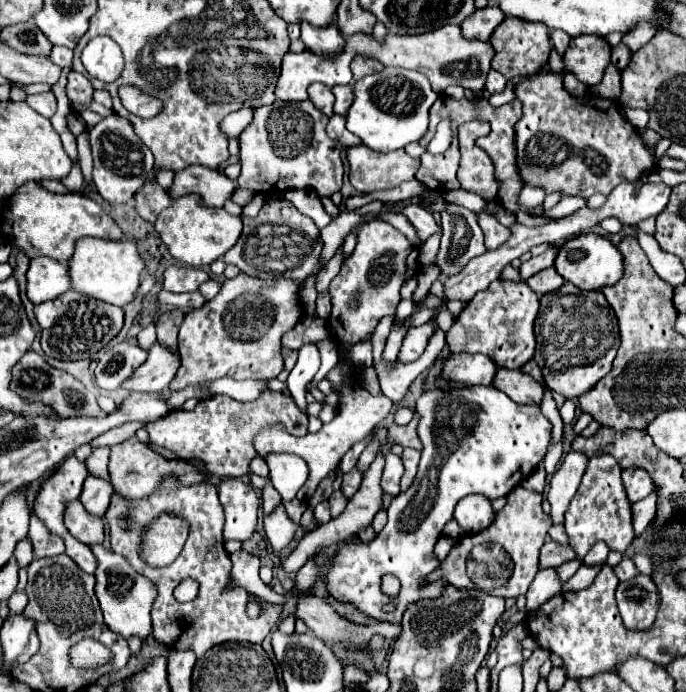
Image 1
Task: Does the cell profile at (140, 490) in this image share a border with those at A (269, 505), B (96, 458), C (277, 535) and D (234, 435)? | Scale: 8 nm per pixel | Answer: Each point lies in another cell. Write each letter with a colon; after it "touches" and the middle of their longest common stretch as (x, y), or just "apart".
A: apart
B: touches (107, 466)
C: apart
D: touches (196, 464)

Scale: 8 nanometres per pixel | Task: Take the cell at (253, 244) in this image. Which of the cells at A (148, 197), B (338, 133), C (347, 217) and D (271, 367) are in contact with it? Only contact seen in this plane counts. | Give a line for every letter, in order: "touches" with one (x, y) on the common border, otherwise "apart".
A: apart
B: apart
C: touches (322, 248)
D: touches (270, 278)

